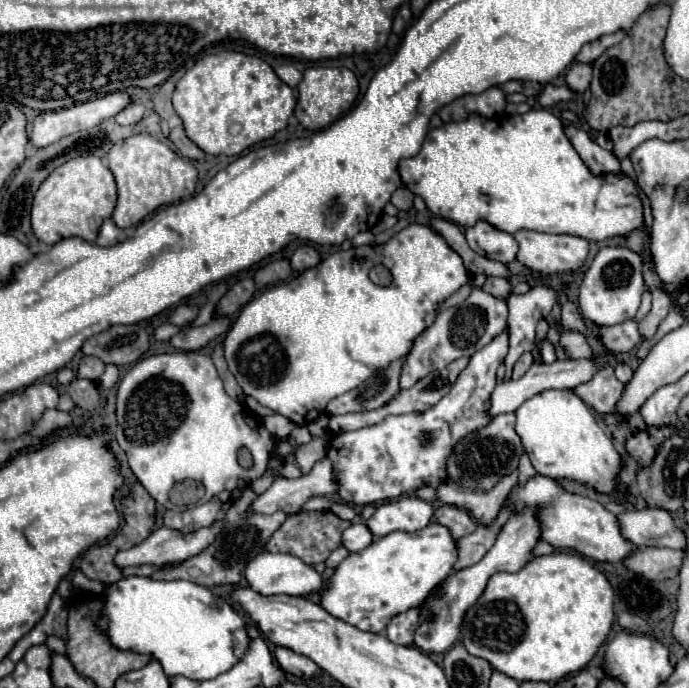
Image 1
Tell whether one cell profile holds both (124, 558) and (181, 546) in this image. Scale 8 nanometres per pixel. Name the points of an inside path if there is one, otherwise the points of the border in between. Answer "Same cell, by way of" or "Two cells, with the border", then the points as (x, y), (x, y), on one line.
Same cell, by way of (124, 562)

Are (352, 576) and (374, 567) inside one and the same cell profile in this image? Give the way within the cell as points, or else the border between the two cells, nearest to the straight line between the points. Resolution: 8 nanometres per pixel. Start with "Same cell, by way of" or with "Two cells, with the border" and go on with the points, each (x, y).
Same cell, by way of (365, 575)

